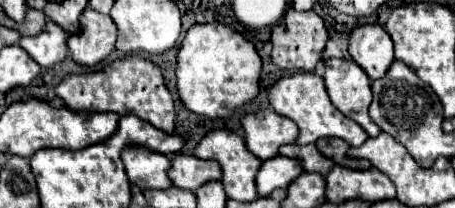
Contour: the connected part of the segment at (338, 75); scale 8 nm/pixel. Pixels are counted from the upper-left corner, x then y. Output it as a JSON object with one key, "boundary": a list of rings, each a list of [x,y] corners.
{"boundary":[[[325,59],[327,93],[333,105],[345,115],[357,121],[369,137],[377,137],[381,129],[371,121],[367,109],[371,103],[371,81],[351,59]]]}

